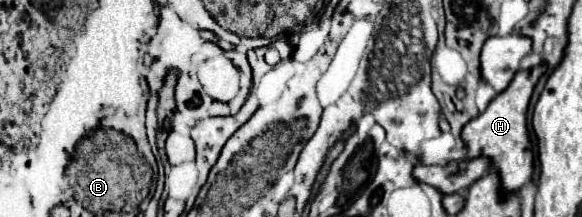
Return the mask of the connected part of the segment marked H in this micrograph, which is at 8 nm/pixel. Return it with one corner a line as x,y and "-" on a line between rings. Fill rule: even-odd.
544,63
526,71
518,71
512,83
502,93
498,93
496,99
490,101
486,111
480,113
476,119
472,119
462,131
462,139
468,145
468,157
470,159
480,155
490,157
494,163
494,169
500,173
504,191
518,191
532,177
534,155
532,155
532,141
526,125
526,111
528,111
534,85
544,71
546,71

